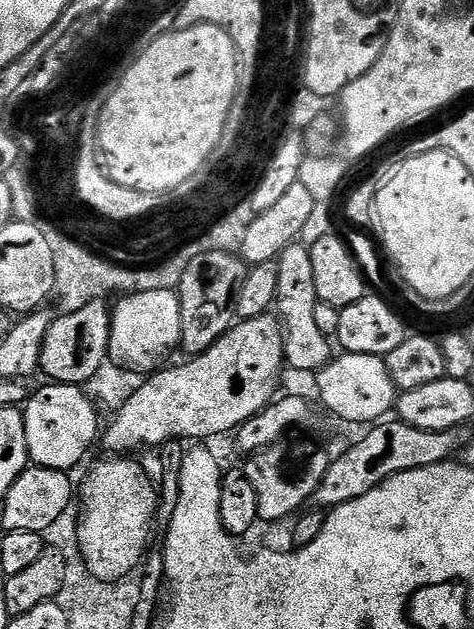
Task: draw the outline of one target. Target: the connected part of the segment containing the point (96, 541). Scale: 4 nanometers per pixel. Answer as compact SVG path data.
M107 456L107 457L104 457L104 459L105 459L104 462L97 463L96 466L93 467L92 470L88 472L87 479L85 479L83 482L83 510L82 510L82 506L81 506L81 513L78 515L78 518L77 518L77 541L79 543L79 555L81 555L81 557L85 560L85 564L87 565L87 570L88 570L88 572L91 573L91 575L93 577L95 577L97 580L101 580L102 582L120 582L122 578L132 577L132 575L134 575L136 573L136 571L138 571L140 569L141 563L144 560L144 555L148 551L149 540L147 540L147 537L151 538L152 534L153 534L152 533L152 522L155 520L155 507L156 507L157 495L156 495L155 489L153 488L153 484L149 480L149 476L143 470L142 465L140 465L140 463L138 461L130 462L130 460L129 460L130 457L127 457L127 456Z

